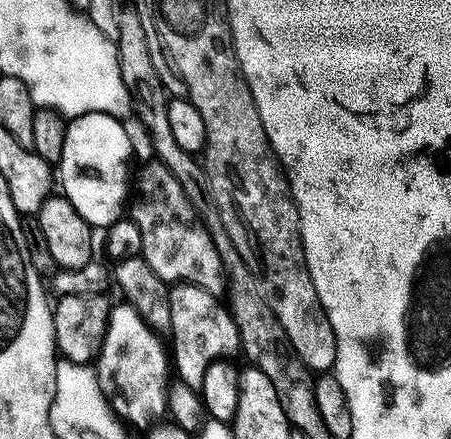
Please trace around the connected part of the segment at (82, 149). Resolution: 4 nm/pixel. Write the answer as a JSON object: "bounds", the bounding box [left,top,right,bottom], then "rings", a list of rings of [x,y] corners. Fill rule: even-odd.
{"bounds":[57,112,133,230],"rings":[[[90,112],[72,117],[68,121],[62,158],[57,165],[57,176],[58,179],[59,176],[61,178],[62,195],[77,210],[77,214],[80,214],[81,218],[84,218],[92,228],[105,230],[122,217],[131,186],[129,162],[133,160],[132,153],[132,146],[129,144],[124,123],[118,117],[100,112]]]}

